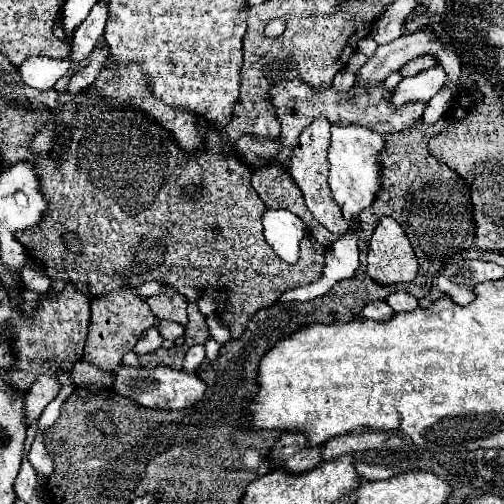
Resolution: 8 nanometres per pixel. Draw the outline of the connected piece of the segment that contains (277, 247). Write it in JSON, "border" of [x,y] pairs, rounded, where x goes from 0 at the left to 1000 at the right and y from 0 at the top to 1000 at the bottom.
{"border":[[[528,411],[520,427],[522,466],[532,486],[569,522],[583,524],[593,514],[595,478],[607,448],[599,437],[567,415]]]}

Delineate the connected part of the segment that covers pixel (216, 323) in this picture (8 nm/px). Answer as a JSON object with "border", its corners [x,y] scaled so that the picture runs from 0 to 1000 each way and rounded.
{"border":[[[417,625],[417,665],[421,673],[429,673],[433,681],[452,681],[456,677],[456,657],[444,641],[437,641],[437,633],[429,625]]]}

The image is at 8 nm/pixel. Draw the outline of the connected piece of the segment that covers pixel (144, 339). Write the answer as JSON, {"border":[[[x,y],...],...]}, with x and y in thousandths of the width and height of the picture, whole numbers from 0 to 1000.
{"border":[[[302,649],[302,653],[294,653],[294,657],[274,673],[274,681],[266,685],[262,696],[266,696],[270,704],[286,704],[286,700],[310,696],[317,685],[321,685],[321,669],[317,669],[313,653]]]}

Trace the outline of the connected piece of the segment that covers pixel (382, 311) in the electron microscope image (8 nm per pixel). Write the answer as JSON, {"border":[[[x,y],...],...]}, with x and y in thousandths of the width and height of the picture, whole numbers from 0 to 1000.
{"border":[[[738,597],[718,617],[722,633],[742,633],[742,637],[770,637],[778,633],[778,625],[782,625],[782,613],[766,597]]]}

